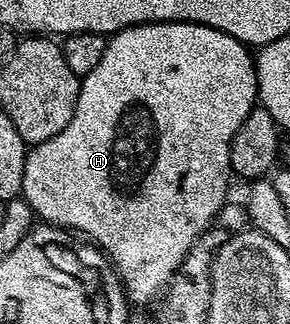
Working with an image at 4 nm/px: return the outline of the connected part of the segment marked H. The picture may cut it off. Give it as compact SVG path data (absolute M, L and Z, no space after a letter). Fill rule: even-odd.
M173 20L121 28L107 39L104 58L100 58L100 63L88 75L81 77L72 122L68 122L68 126L60 130L60 134L48 138L48 142L35 144L27 151L21 199L24 198L30 203L30 208L39 216L39 221L73 230L97 244L118 271L118 277L122 279L122 286L131 305L146 304L154 295L157 297L165 289L180 262L184 262L198 235L217 221L218 211L227 204L226 191L230 188L230 180L232 181L230 147L236 130L240 130L244 118L248 118L248 114L259 103L254 62L255 57L247 45L232 38L232 34L224 34L224 30L216 30L212 26Z

